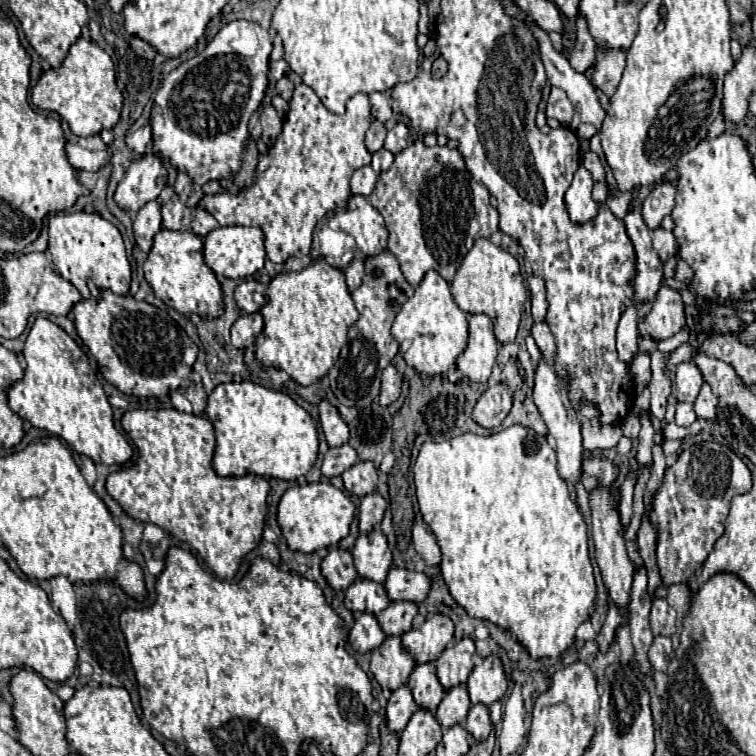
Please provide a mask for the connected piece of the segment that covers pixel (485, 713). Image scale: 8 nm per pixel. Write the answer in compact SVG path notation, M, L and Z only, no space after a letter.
M477 703L469 709L467 721L465 721L465 729L477 739L483 741L489 737L493 725L491 725L491 717L489 717L489 709L483 703Z

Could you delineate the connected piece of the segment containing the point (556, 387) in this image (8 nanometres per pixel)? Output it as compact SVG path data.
M541 357L539 365L535 369L535 387L533 387L533 401L547 425L547 431L557 441L557 469L559 475L573 485L581 477L581 459L583 459L583 447L581 447L581 421L577 419L577 411L573 411L569 397L565 395L565 389L561 387L561 381L557 379L551 365Z

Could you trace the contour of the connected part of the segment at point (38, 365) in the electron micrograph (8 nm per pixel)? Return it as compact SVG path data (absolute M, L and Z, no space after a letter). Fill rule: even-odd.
M37 317L25 341L25 377L7 391L9 407L37 429L45 429L63 439L75 453L87 455L95 463L123 465L133 449L113 423L113 407L87 353L55 323Z

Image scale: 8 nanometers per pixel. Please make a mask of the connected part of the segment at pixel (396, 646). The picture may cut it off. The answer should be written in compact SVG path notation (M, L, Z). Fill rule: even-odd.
M387 637L381 647L371 651L371 673L383 689L401 687L415 667L415 659L409 649L403 647L401 637Z

